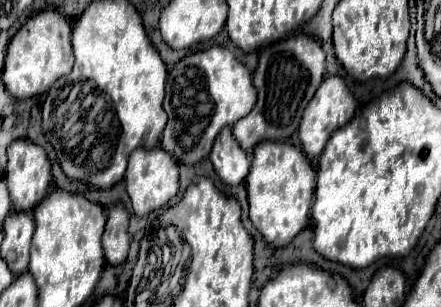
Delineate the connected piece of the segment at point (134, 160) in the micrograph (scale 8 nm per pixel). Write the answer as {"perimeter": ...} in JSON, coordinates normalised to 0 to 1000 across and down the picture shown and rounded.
{"perimeter":[[[349,479],[345,492],[308,485],[295,505],[281,590],[286,590],[286,622],[295,635],[308,707],[327,707],[349,681],[376,668],[404,629],[404,537],[395,531],[390,505],[367,492],[367,479]]]}

